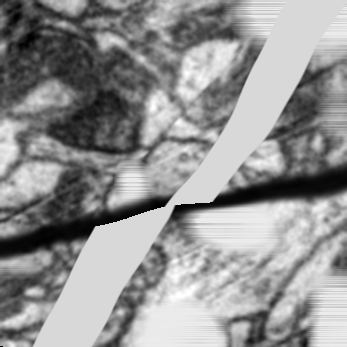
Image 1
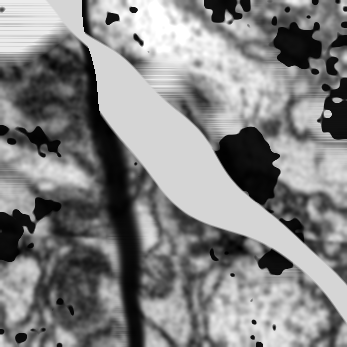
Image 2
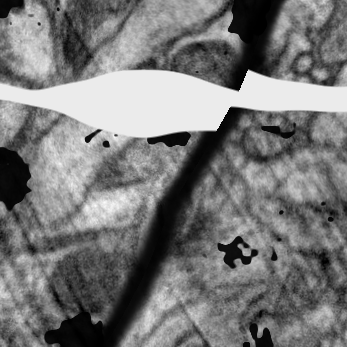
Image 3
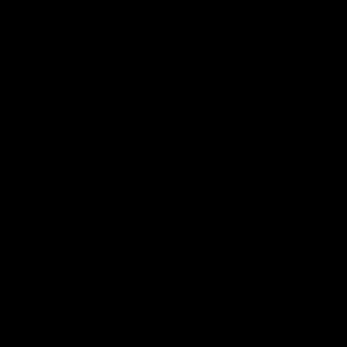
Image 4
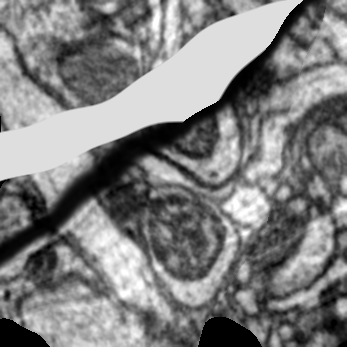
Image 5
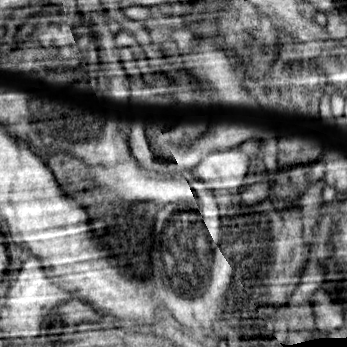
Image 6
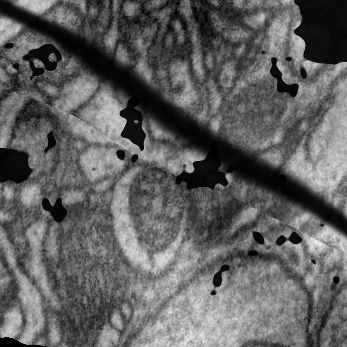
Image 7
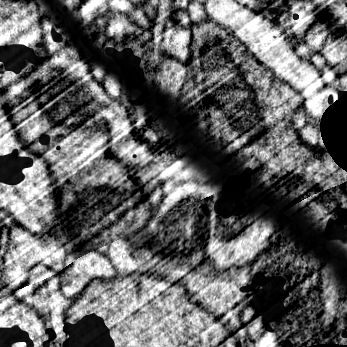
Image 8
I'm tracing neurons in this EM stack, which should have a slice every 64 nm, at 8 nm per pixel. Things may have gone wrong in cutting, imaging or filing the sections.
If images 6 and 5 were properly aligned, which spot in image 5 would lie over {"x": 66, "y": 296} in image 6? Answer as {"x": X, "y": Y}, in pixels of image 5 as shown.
{"x": 58, "y": 239}

